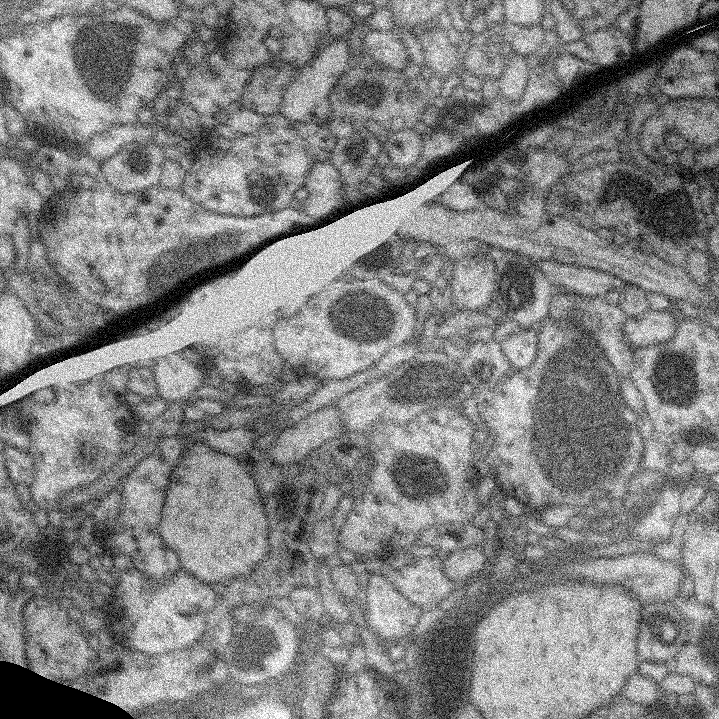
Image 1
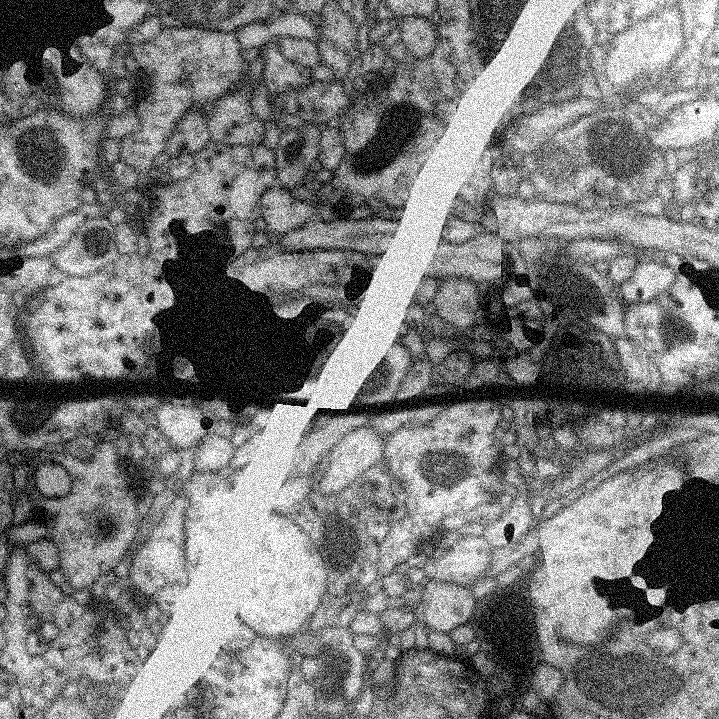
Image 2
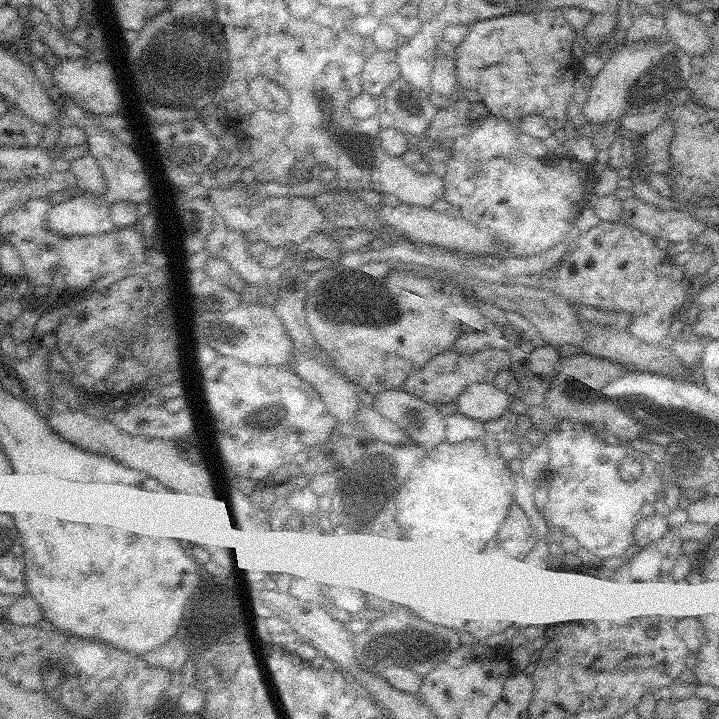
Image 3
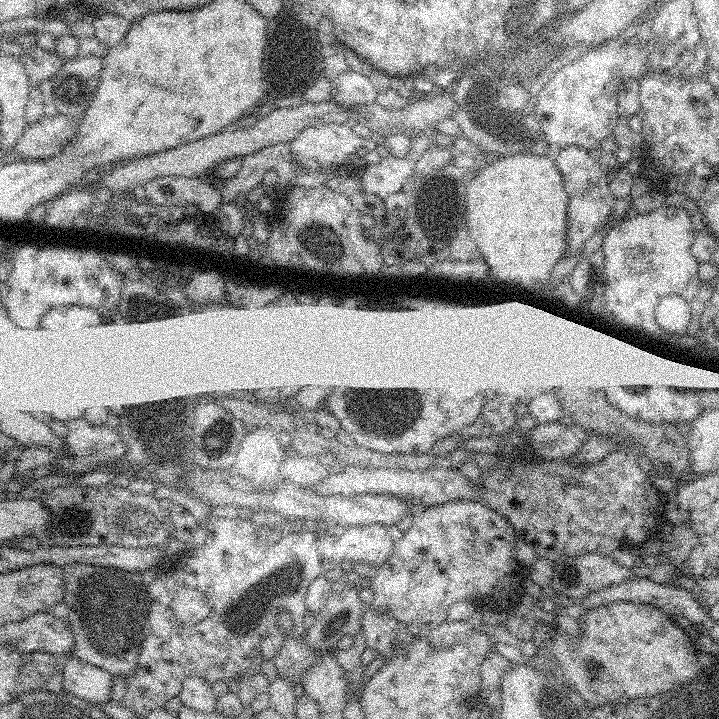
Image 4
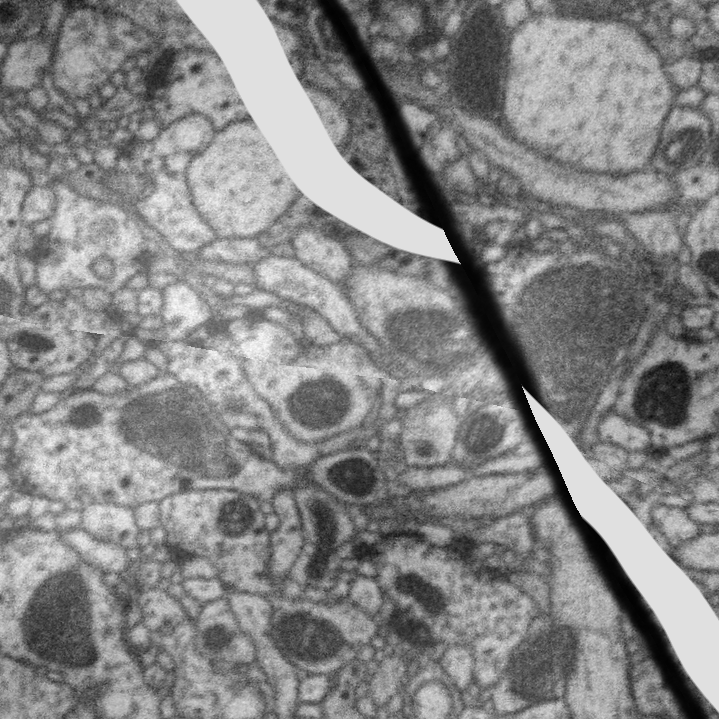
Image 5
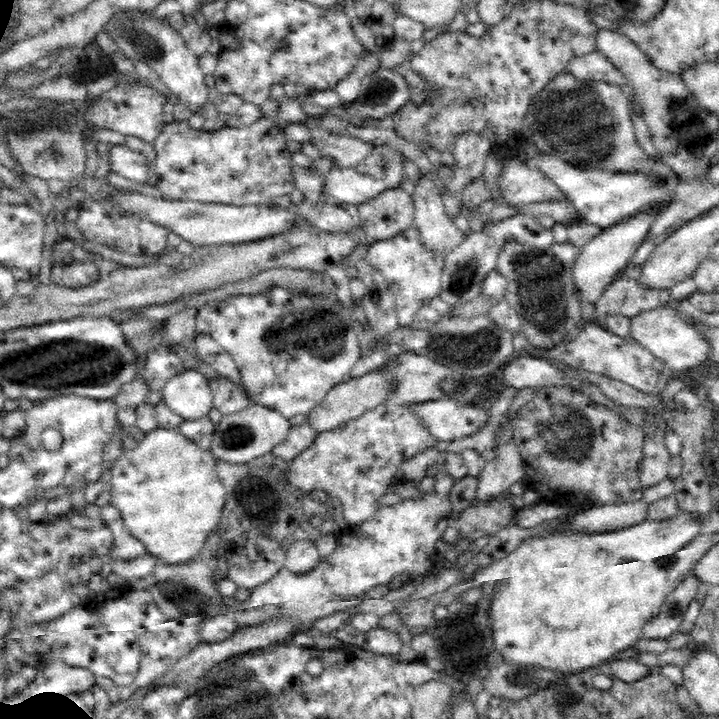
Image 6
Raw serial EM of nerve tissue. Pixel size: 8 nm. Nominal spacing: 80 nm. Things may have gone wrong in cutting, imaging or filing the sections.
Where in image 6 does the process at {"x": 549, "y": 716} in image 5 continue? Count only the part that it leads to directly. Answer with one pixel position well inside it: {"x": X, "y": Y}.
{"x": 686, "y": 135}

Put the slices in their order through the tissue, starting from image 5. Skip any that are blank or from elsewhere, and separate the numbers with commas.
5, 1, 2, 4, 3, 6

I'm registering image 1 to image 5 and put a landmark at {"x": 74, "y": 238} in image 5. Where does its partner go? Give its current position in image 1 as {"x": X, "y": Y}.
{"x": 58, "y": 439}

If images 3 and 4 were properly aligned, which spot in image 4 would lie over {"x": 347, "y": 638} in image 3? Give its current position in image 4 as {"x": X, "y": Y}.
{"x": 453, "y": 116}

